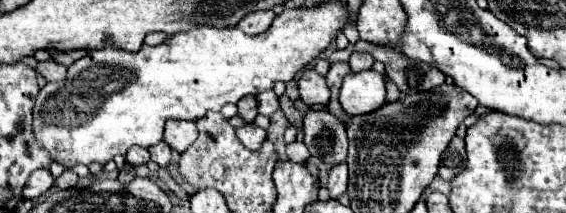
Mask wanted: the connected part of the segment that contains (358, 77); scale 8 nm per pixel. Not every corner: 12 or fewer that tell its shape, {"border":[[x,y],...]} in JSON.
{"border":[[373,69],[347,73],[339,103],[347,115],[385,103],[385,77]]}

